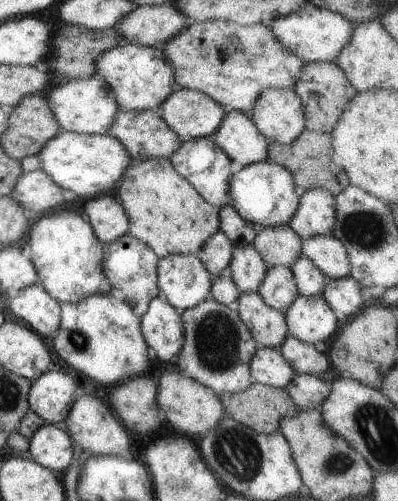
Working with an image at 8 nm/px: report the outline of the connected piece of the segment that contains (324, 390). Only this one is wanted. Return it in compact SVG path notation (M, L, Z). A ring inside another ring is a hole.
M296 375L284 389L301 411L312 407L320 408L322 401L330 393L328 383L322 381L318 375Z

